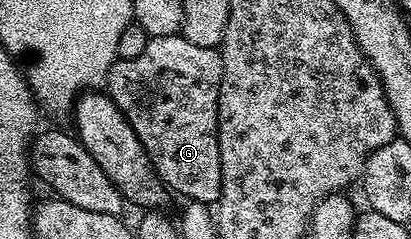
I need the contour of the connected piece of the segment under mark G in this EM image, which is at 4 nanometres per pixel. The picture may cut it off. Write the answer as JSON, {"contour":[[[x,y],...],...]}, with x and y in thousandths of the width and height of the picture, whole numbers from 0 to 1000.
{"contour":[[[440,142],[365,159],[341,238],[285,243],[258,310],[255,377],[292,473],[302,473],[311,523],[321,523],[331,573],[341,573],[341,607],[350,607],[377,724],[416,803],[436,799],[453,841],[521,858],[535,824],[540,728],[530,603],[530,393],[538,335],[538,209],[467,188],[467,172],[443,159]]]}

